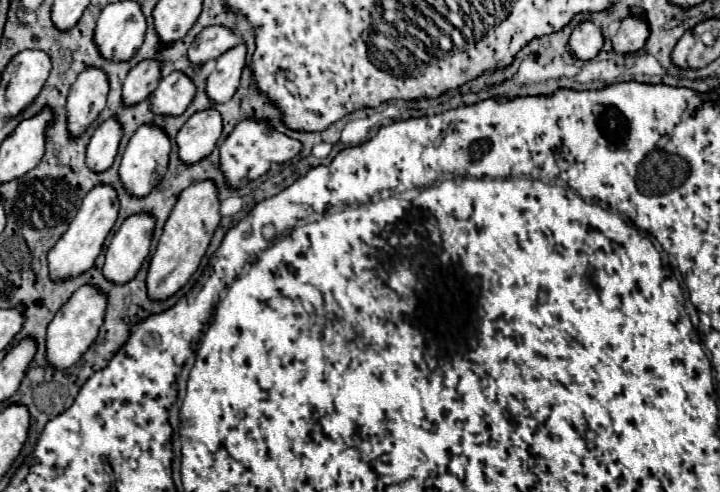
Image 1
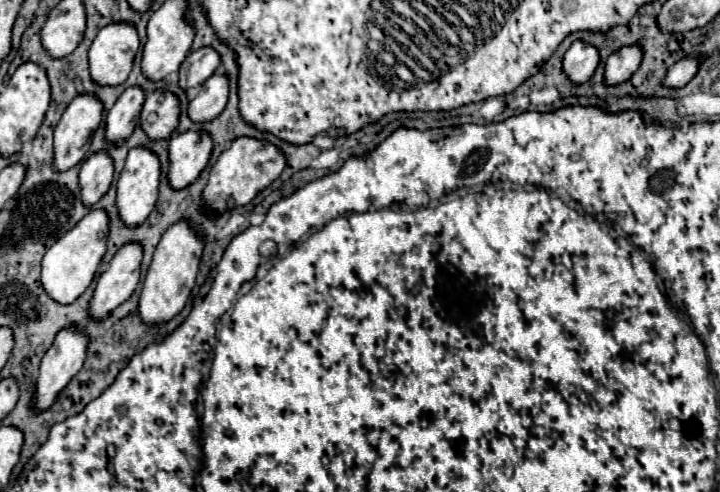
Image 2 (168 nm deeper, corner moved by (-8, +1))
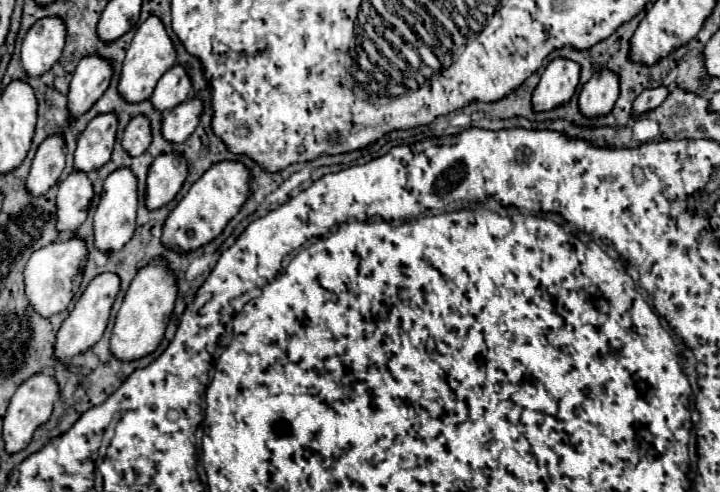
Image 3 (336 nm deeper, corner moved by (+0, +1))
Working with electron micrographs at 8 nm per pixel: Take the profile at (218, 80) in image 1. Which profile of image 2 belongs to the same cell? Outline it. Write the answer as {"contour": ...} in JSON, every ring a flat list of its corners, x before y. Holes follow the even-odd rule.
{"contour":[[215,73,207,83,201,85,199,93,189,101,187,115,195,123,205,123,215,119,227,105,229,85,223,73]]}

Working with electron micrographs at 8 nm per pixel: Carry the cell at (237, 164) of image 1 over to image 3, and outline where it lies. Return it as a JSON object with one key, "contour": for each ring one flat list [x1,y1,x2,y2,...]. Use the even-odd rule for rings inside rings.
{"contour":[[227,161,227,163,215,163,211,171,205,171,197,183,191,185,187,195,177,203,177,207,171,211,171,215,165,221,163,227,163,243,167,247,177,247,181,251,189,251,195,247,201,247,203,243,209,243,215,239,229,219,233,219,241,205,251,195,251,167,247,167,241,161]]}

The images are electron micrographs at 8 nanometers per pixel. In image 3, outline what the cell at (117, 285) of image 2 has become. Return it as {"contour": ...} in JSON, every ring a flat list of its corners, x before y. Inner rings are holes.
{"contour":[[103,273,103,275,97,275,89,287,83,291,83,295,79,297,79,301,75,303,75,307,71,309,69,317,63,321,59,333,57,333,57,343,55,343,55,355,61,359,61,361,71,361,75,355,91,349,101,337,103,337,103,331,109,323,109,315,111,315,111,307,113,307,113,301,119,293,119,287,121,287,121,279,119,275,115,273]]}

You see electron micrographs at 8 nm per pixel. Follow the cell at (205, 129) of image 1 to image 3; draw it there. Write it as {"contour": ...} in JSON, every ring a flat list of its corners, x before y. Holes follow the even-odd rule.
{"contour":[[161,153,147,175,147,197,145,203,149,209,167,205,187,179,187,161,181,153]]}

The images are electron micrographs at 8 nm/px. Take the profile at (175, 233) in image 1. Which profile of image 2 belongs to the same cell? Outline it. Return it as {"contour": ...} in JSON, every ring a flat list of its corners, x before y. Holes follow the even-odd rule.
{"contour":[[175,223,175,227,169,227,165,231,163,239,155,249,153,261,147,269,139,297,139,317,145,325,167,323,185,307,191,289,195,285,201,253,203,253,203,239,189,227,189,223]]}

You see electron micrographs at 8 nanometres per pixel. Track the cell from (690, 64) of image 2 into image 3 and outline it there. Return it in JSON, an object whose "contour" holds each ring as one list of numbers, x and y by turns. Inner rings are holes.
{"contour":[[669,87,647,89,647,91,643,91,643,93,635,99,633,111,635,111,635,113,645,113,645,111,649,111,649,109,655,109,655,107,659,107,659,105,667,99,669,93,671,93]]}

